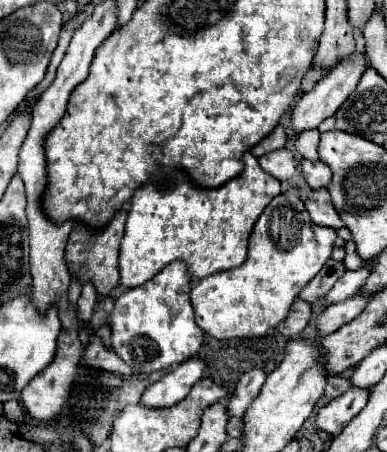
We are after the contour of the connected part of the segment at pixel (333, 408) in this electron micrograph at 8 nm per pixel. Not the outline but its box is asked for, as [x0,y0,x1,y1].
[316,386,370,436]

